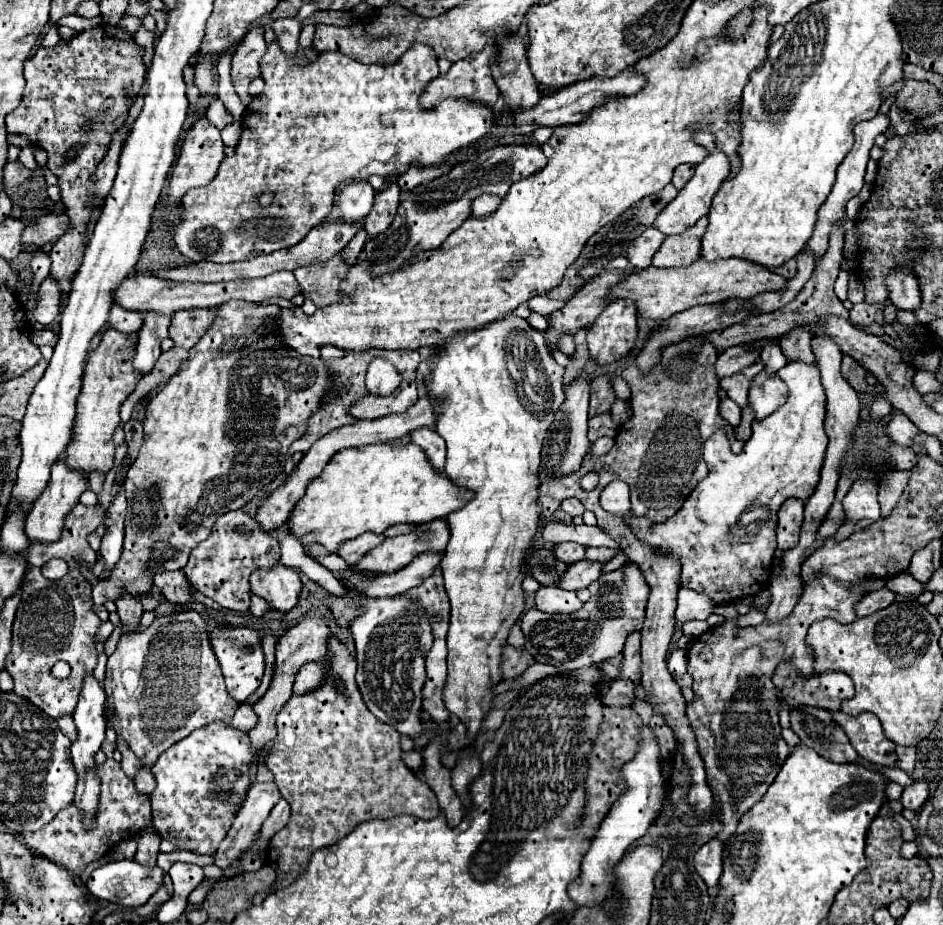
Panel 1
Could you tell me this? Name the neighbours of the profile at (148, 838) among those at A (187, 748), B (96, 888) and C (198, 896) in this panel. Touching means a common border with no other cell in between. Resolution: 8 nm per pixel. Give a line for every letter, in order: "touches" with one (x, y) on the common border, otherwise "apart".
A: touches (158, 830)
B: touches (143, 864)
C: apart

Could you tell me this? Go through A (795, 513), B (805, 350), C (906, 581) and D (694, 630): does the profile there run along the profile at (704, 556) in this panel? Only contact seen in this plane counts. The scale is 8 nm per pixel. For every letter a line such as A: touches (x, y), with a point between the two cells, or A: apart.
A: touches (777, 516)
B: touches (803, 361)
C: apart
D: apart

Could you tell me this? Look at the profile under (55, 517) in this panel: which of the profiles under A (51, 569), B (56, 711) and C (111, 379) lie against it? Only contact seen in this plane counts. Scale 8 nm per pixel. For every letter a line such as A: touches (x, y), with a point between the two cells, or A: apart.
A: apart
B: touches (61, 530)
C: touches (73, 469)

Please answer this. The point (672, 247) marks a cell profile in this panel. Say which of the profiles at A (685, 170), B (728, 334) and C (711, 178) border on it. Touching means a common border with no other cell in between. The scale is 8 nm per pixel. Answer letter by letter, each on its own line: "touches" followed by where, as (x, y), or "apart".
A: apart
B: apart
C: touches (688, 227)

